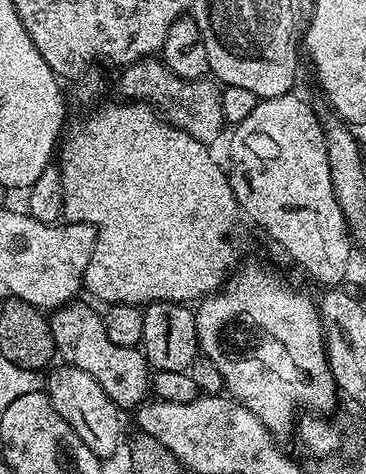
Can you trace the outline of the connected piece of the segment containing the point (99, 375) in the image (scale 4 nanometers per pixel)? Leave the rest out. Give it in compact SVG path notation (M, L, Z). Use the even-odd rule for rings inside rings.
M76 299L60 305L50 314L55 352L60 358L63 357L66 364L91 375L120 410L134 410L148 400L153 370L138 348L117 347L117 343L112 343L109 335L105 335L105 323L100 310L90 309L81 302Z

